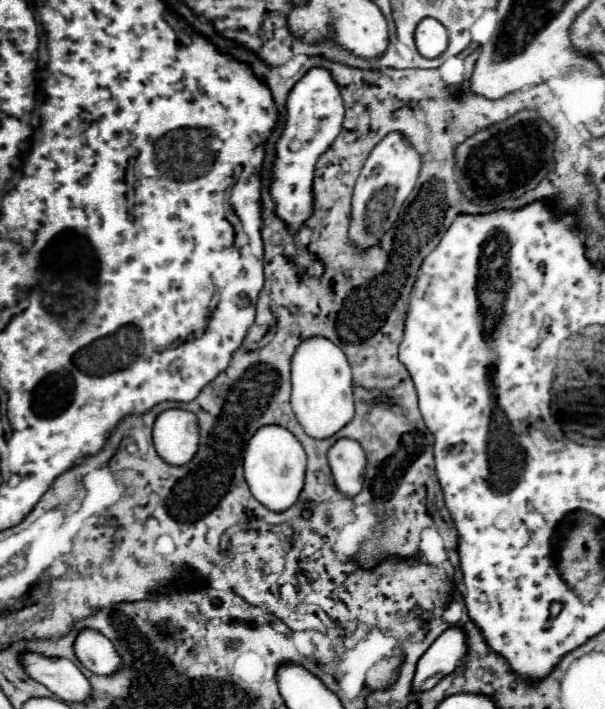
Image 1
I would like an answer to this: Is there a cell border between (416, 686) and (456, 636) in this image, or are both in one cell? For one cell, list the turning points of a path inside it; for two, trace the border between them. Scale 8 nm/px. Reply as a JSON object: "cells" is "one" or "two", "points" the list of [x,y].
{"cells":"one","points":[[417,682]]}

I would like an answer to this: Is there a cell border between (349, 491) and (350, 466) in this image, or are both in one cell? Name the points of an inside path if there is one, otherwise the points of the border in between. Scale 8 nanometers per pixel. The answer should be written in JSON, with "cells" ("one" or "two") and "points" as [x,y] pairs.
{"cells":"one","points":[[349,479]]}

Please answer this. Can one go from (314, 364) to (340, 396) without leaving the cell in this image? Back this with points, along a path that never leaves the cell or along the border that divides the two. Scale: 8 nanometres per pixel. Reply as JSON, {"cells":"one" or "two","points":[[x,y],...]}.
{"cells":"one","points":[[329,380]]}

